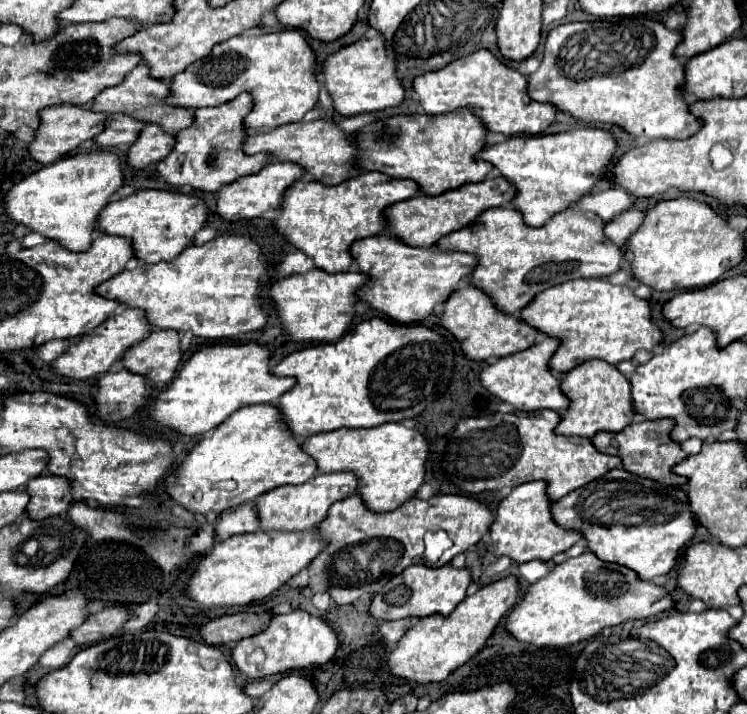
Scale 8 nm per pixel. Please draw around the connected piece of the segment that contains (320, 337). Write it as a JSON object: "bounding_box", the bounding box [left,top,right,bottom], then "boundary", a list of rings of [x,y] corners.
{"bounding_box":[270,270,370,342],"boundary":[[[310,270],[304,274],[292,274],[288,278],[280,278],[272,288],[270,288],[270,298],[276,302],[282,326],[286,334],[296,340],[296,342],[336,342],[340,340],[354,314],[354,306],[358,304],[358,292],[370,282],[368,274],[364,272],[340,272],[340,274],[328,274],[326,270]]]}

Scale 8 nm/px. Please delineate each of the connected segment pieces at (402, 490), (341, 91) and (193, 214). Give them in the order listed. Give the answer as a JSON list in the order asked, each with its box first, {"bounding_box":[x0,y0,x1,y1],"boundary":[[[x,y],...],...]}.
[{"bounding_box":[302,422,430,512],"boundary":[[[388,422],[364,430],[334,430],[316,434],[302,442],[302,448],[316,458],[318,472],[350,470],[358,476],[358,494],[374,512],[396,510],[408,502],[424,484],[426,462],[430,456],[430,438],[398,422]]]},{"bounding_box":[322,34,406,116],"boundary":[[[376,34],[374,38],[354,42],[332,54],[326,60],[322,72],[324,72],[324,86],[334,98],[334,108],[342,116],[356,116],[356,114],[376,112],[402,104],[406,92],[402,80],[398,78],[396,66],[398,62],[396,58],[388,56],[384,38],[380,38],[380,34]]]},{"bounding_box":[98,190,208,262],"boundary":[[[138,190],[132,196],[110,202],[98,220],[98,228],[106,234],[126,236],[134,242],[136,258],[146,262],[162,262],[180,256],[202,230],[208,220],[208,206],[200,196],[170,190]]]}]

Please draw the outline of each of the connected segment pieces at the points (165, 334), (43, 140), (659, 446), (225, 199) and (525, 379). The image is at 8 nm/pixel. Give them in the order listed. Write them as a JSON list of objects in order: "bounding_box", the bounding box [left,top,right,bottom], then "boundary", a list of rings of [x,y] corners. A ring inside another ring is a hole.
[{"bounding_box":[124,330,182,384],"boundary":[[[152,330],[150,336],[124,354],[126,370],[150,378],[154,384],[168,384],[182,362],[180,334],[176,330]]]},{"bounding_box":[30,104,108,164],"boundary":[[[60,104],[48,110],[42,110],[40,118],[42,118],[42,124],[38,128],[38,136],[30,144],[30,156],[42,164],[52,164],[68,156],[70,152],[74,152],[82,142],[96,138],[104,130],[108,114],[92,114],[92,110],[88,110],[86,106],[82,108],[76,104]]]},{"bounding_box":[592,418,688,486],"boundary":[[[666,418],[666,420],[644,420],[644,422],[632,422],[630,426],[626,426],[622,432],[600,432],[594,436],[592,444],[604,452],[604,454],[616,454],[622,458],[622,464],[628,472],[644,476],[644,478],[652,478],[656,482],[668,484],[668,486],[686,486],[688,478],[672,474],[672,468],[682,462],[684,458],[688,458],[688,454],[682,450],[682,446],[678,442],[672,440],[672,428],[674,428],[674,420]],[[654,430],[656,438],[650,440],[646,438],[646,432]]]},{"bounding_box":[218,162,304,220],"boundary":[[[272,162],[266,168],[262,168],[260,172],[244,176],[224,186],[218,198],[218,214],[226,220],[258,218],[258,216],[274,214],[280,210],[280,202],[284,202],[284,190],[288,190],[288,186],[292,186],[292,182],[300,180],[302,176],[304,176],[304,170],[300,170],[296,162]]]},{"bounding_box":[480,336,568,414],"boundary":[[[542,336],[528,350],[504,356],[504,358],[492,362],[490,366],[486,366],[480,374],[480,382],[490,394],[498,396],[504,402],[510,402],[518,410],[528,412],[528,410],[552,408],[552,410],[564,414],[564,410],[568,410],[568,396],[564,396],[564,392],[560,390],[560,374],[556,374],[552,368],[548,368],[550,358],[558,350],[558,346],[560,346],[558,338]]]}]

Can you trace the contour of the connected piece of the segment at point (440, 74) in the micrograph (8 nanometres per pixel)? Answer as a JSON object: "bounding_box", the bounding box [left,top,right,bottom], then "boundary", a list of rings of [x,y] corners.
{"bounding_box":[414,48,558,136],"boundary":[[[486,48],[474,54],[468,54],[464,58],[458,58],[440,70],[426,72],[414,78],[414,90],[426,114],[446,114],[446,112],[466,106],[484,120],[490,132],[502,132],[506,136],[508,134],[526,134],[526,136],[540,134],[558,116],[556,106],[532,102],[524,86],[528,86],[528,76],[508,66]]]}

